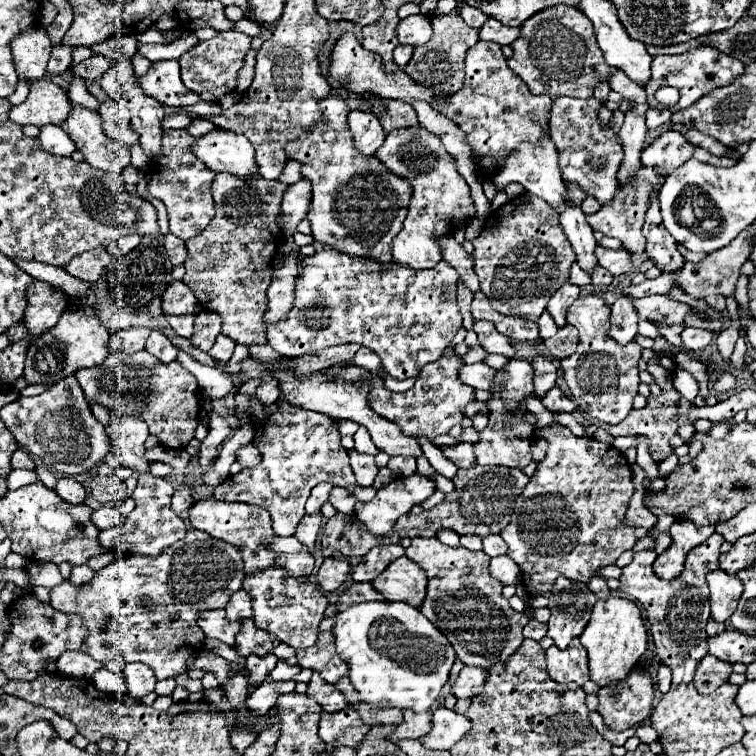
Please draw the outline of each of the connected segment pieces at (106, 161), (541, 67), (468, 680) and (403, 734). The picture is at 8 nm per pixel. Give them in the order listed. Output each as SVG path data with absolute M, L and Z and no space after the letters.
M71 103L73 109L69 117L61 123L61 129L69 133L77 149L85 155L85 161L107 173L123 173L131 165L129 147L117 141L111 141L101 127L101 117L97 111L85 109L77 103Z
M555 5L527 19L521 25L519 41L511 43L511 49L513 55L507 59L511 71L527 83L533 95L547 93L551 99L561 95L587 99L593 95L593 87L615 71L603 59L591 21L577 7Z
M465 665L461 669L457 681L453 683L451 693L457 699L471 699L471 697L475 697L483 689L485 677L487 677L487 671L485 669L481 669L481 667L467 667Z
M405 709L403 715L405 715L403 723L395 729L395 733L389 735L391 741L397 743L399 739L421 739L431 731L431 711L411 713L409 709Z

